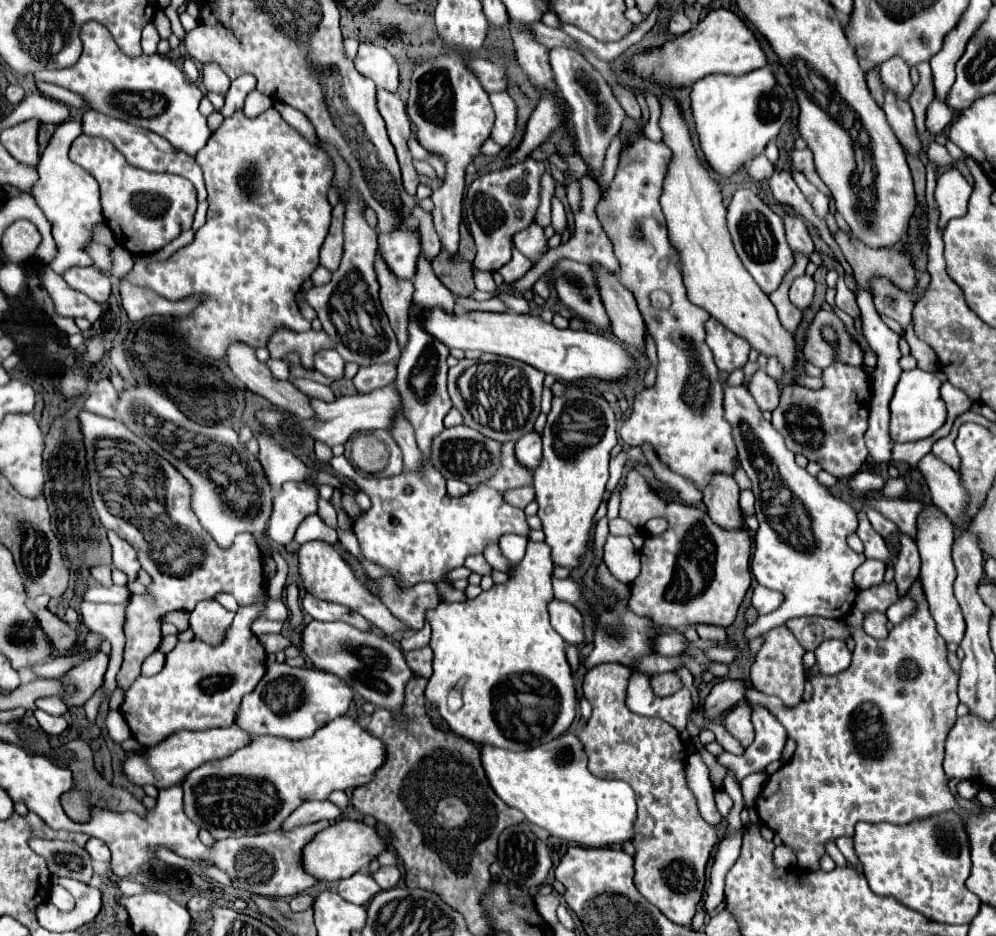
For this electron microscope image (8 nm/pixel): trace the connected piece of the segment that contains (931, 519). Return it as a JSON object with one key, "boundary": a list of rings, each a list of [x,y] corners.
{"boundary":[[[935,505],[923,507],[917,517],[917,547],[921,553],[921,583],[923,591],[931,609],[931,615],[937,623],[939,635],[947,643],[961,643],[965,633],[965,621],[961,615],[961,607],[953,595],[953,581],[955,581],[955,567],[951,559],[951,541],[953,541],[953,523],[937,509]]]}

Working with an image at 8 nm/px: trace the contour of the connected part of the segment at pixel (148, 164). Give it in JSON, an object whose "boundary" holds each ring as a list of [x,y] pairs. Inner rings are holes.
{"boundary":[[[90,108],[84,113],[82,117],[82,132],[85,135],[93,135],[93,137],[103,137],[107,141],[111,141],[117,151],[121,151],[125,155],[125,159],[139,167],[139,169],[147,169],[147,171],[163,171],[163,173],[173,173],[173,175],[181,175],[185,179],[189,179],[195,189],[197,189],[197,201],[199,201],[199,207],[197,207],[197,213],[195,213],[195,221],[193,221],[193,231],[197,231],[203,223],[205,223],[205,213],[207,213],[207,191],[205,191],[205,183],[203,183],[203,173],[197,165],[197,161],[175,149],[167,139],[159,137],[157,133],[149,131],[149,129],[143,129],[143,127],[137,127],[137,125],[131,125],[127,121],[119,121],[115,117],[105,117],[103,113],[92,110]]]}

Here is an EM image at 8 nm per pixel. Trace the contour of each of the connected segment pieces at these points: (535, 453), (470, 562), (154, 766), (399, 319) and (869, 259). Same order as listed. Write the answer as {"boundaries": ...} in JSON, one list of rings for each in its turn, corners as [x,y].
{"boundaries":[[[[529,431],[525,433],[517,445],[515,445],[515,455],[519,459],[519,463],[527,465],[529,469],[535,469],[539,465],[541,459],[541,435],[537,431]]],[[[475,555],[475,557],[467,557],[465,561],[465,567],[479,573],[479,575],[491,575],[491,567],[485,563],[485,557],[483,555]]],[[[231,725],[227,729],[177,731],[177,733],[169,735],[169,737],[165,737],[163,741],[159,741],[157,745],[145,749],[143,753],[129,753],[129,755],[125,755],[123,773],[137,787],[155,785],[157,789],[167,789],[167,787],[179,785],[183,781],[183,777],[191,769],[195,769],[195,767],[199,767],[199,765],[203,765],[207,761],[231,755],[235,749],[247,745],[249,739],[251,737],[247,737],[247,733],[243,733],[237,725]]],[[[381,251],[375,255],[375,273],[379,281],[379,299],[383,305],[383,311],[387,313],[391,327],[397,335],[399,347],[407,345],[407,325],[409,325],[409,307],[413,301],[413,281],[395,277],[395,273],[387,267]]],[[[837,231],[835,241],[839,243],[847,263],[853,267],[855,279],[863,281],[863,285],[869,287],[867,281],[871,275],[887,275],[901,289],[911,291],[915,287],[917,275],[905,253],[897,249],[869,249],[843,231]]]]}

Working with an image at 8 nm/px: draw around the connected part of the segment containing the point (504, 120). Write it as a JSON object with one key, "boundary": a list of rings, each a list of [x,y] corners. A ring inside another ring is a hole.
{"boundary":[[[491,93],[489,99],[495,109],[495,125],[491,131],[491,139],[507,147],[515,135],[515,103],[507,93]]]}

